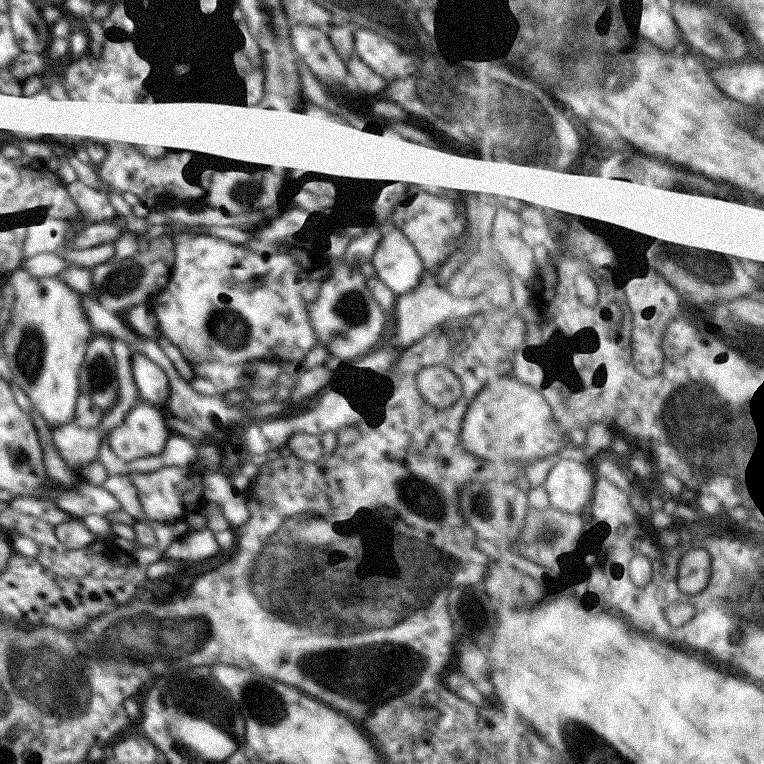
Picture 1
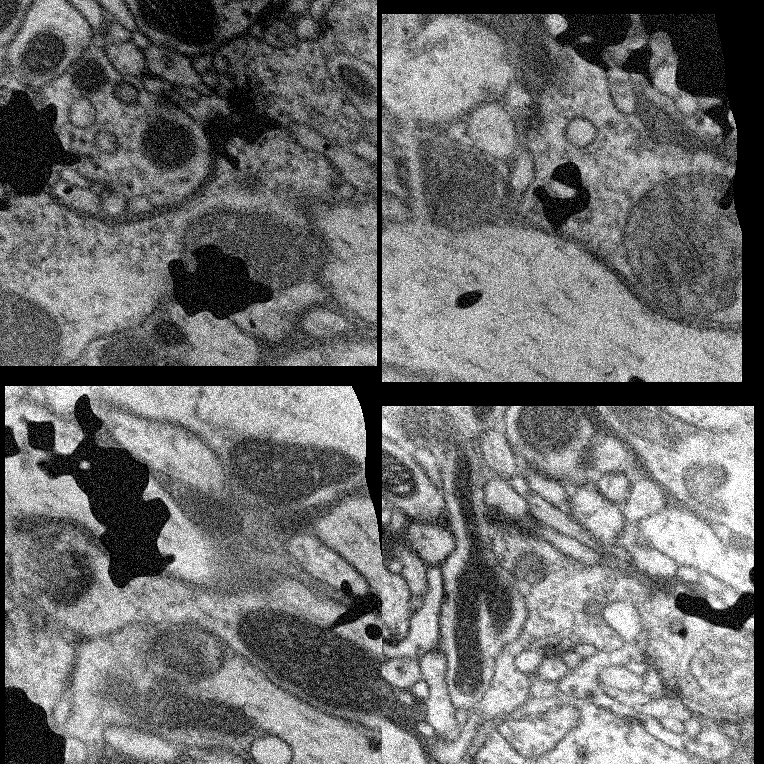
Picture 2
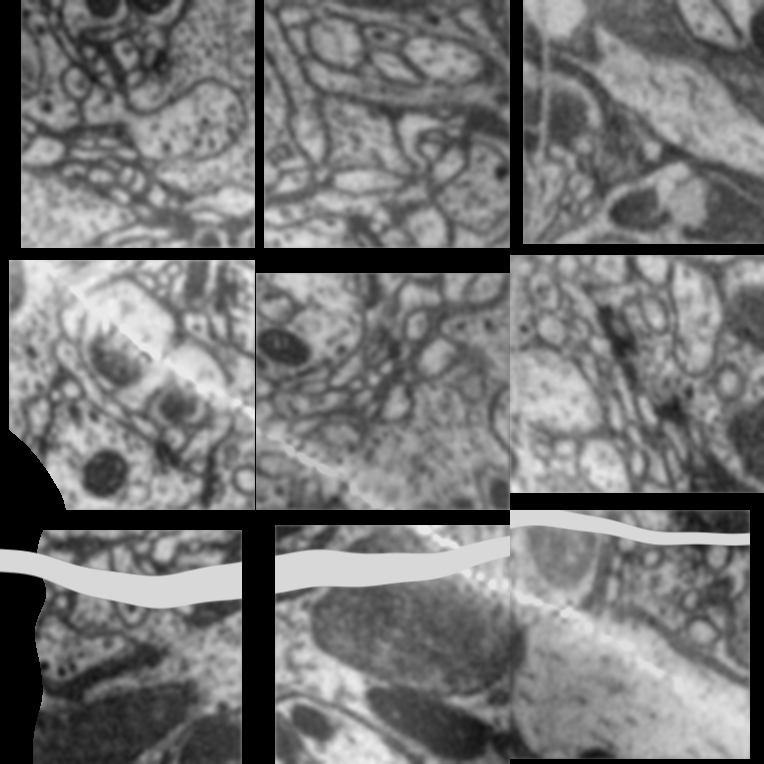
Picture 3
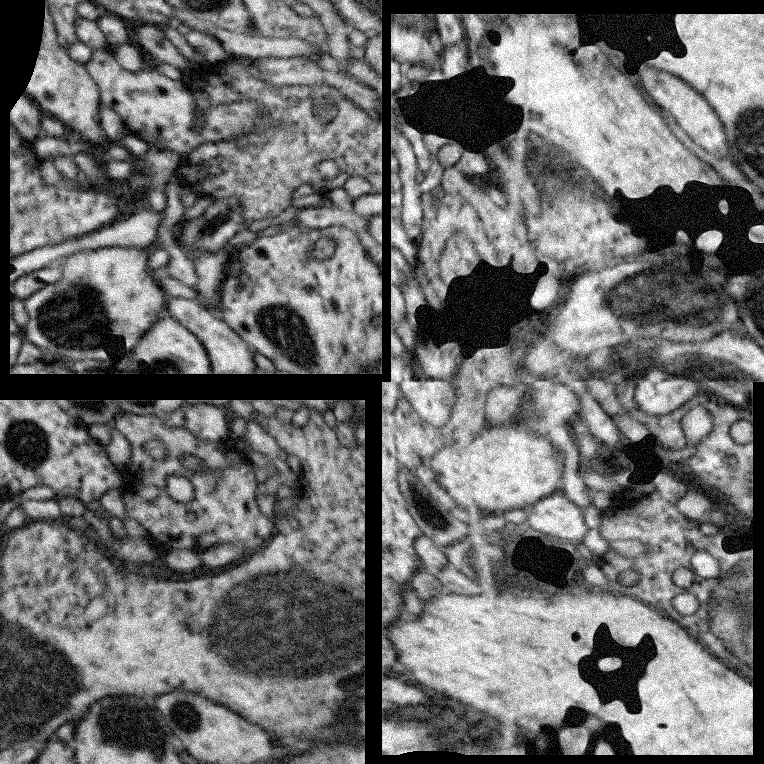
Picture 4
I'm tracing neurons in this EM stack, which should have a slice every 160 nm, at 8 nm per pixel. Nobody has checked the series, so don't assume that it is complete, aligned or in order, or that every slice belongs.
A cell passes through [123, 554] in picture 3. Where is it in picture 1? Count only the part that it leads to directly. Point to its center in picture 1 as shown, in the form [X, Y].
[72, 534]

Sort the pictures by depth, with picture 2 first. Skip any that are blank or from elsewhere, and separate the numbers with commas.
2, 4, 3, 1

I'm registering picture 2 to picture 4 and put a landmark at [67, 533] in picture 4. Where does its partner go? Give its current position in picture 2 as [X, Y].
[20, 207]

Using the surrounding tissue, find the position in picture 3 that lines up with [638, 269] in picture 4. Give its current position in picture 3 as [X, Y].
[655, 172]

